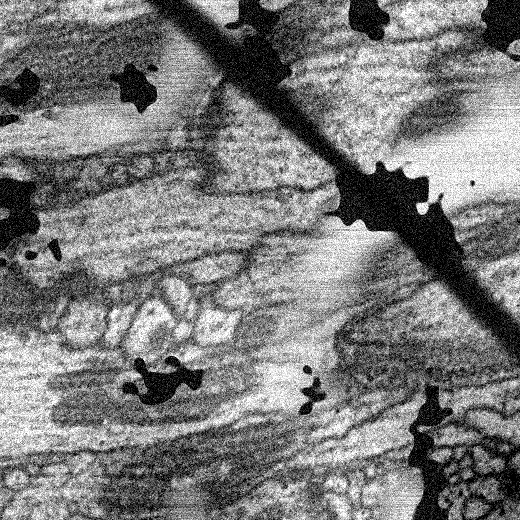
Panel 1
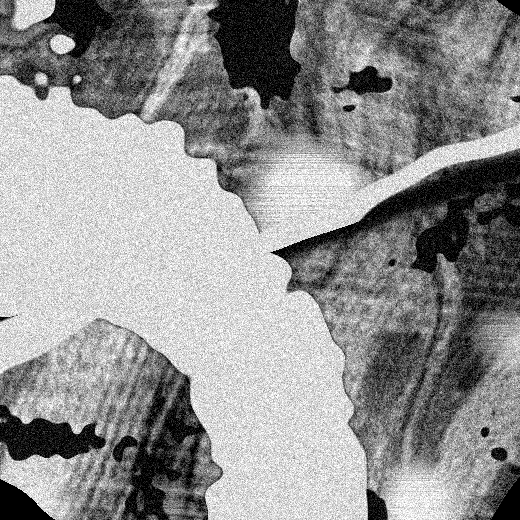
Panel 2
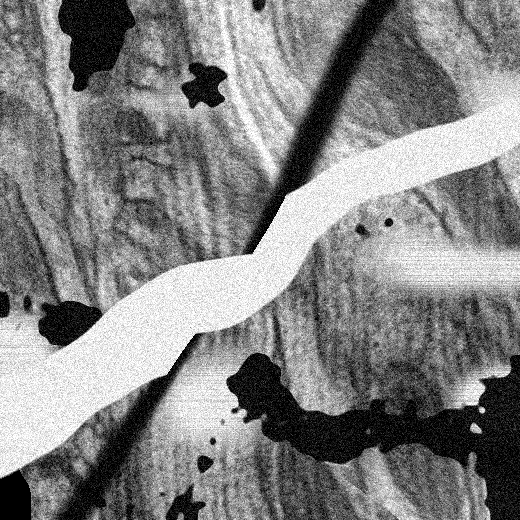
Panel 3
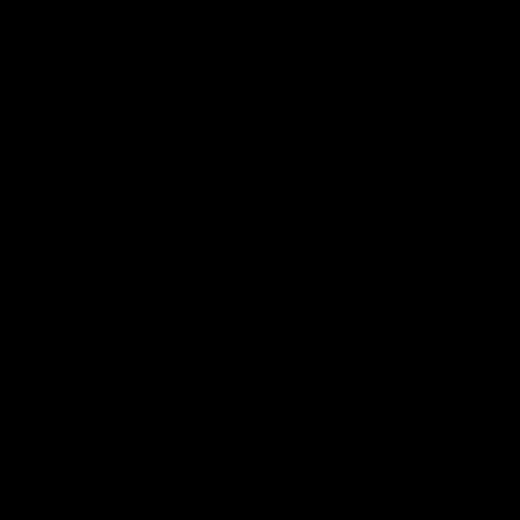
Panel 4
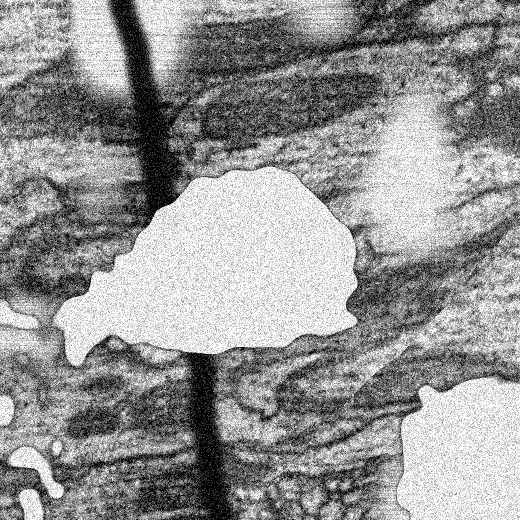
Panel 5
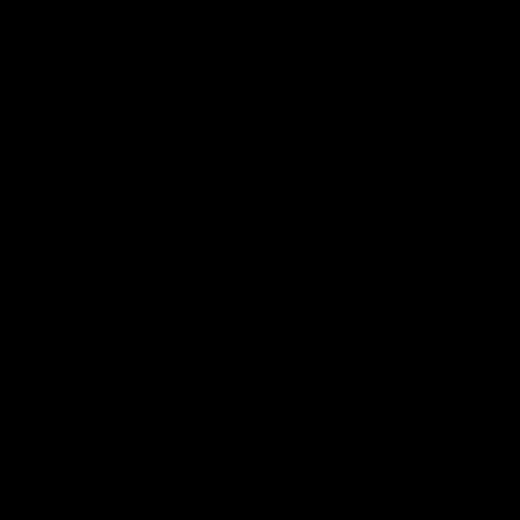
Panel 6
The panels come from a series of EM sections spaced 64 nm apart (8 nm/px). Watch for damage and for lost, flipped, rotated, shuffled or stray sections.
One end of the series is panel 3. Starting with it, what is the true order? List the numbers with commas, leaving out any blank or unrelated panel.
3, 2, 1, 5

